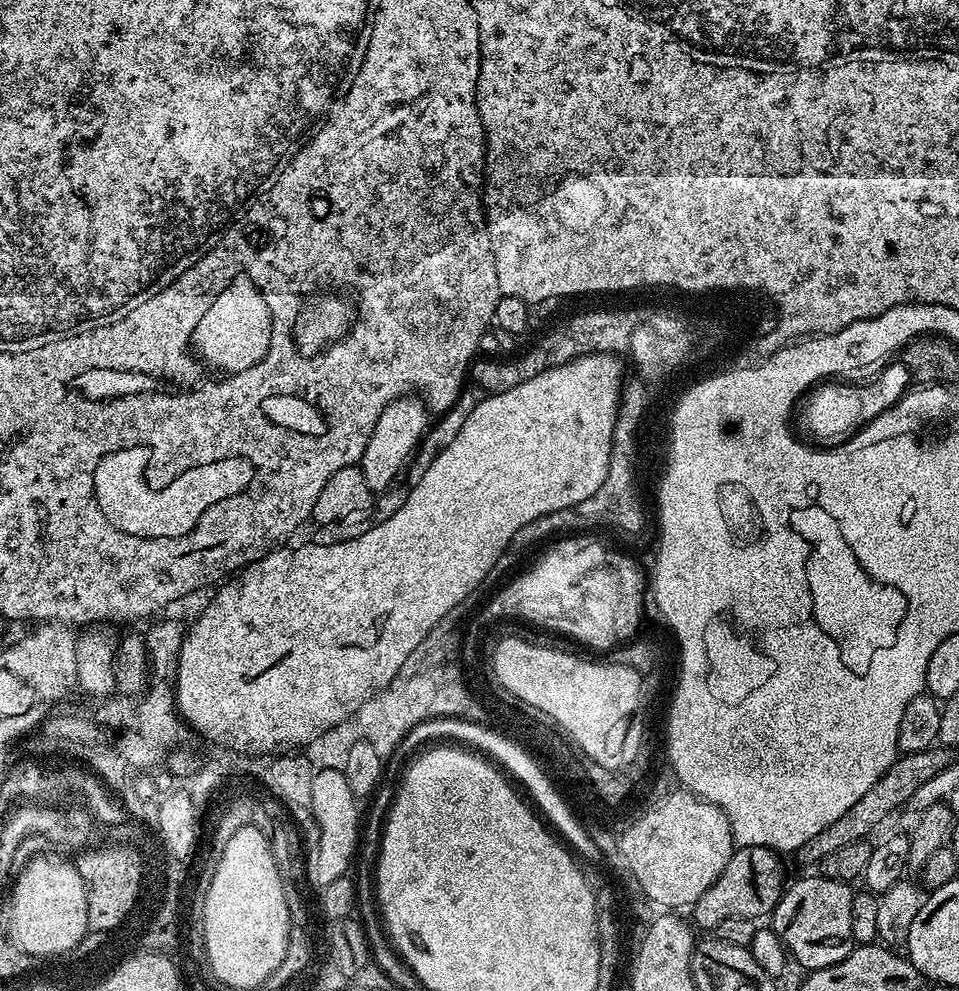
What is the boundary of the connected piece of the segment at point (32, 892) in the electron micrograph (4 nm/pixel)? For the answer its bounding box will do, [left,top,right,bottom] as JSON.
[16,856,88,958]

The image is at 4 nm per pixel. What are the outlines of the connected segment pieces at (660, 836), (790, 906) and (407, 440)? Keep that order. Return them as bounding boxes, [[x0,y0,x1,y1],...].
[[620,795,734,910],[770,874,854,970],[358,394,430,494]]

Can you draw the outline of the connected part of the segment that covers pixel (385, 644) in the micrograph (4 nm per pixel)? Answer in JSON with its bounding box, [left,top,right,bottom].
[174,352,626,750]

